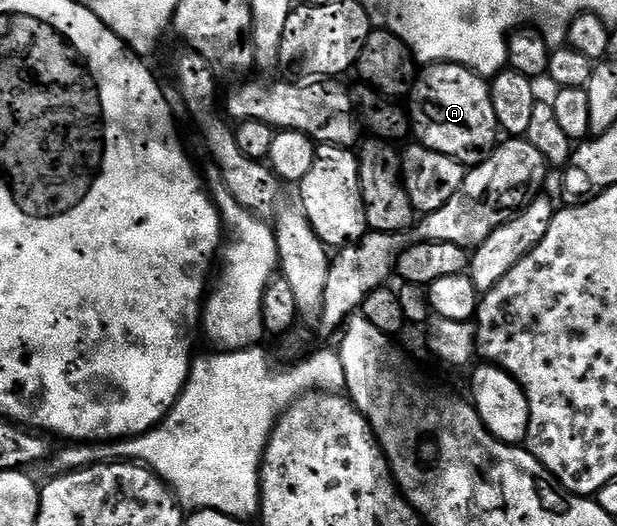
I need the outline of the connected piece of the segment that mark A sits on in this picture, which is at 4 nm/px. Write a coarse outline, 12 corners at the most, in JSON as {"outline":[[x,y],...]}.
{"outline":[[426,65],[411,88],[414,139],[477,165],[500,143],[490,83]]}

